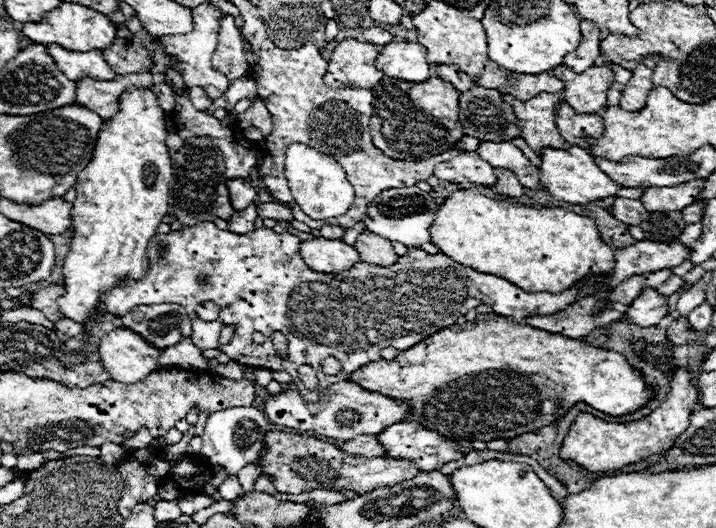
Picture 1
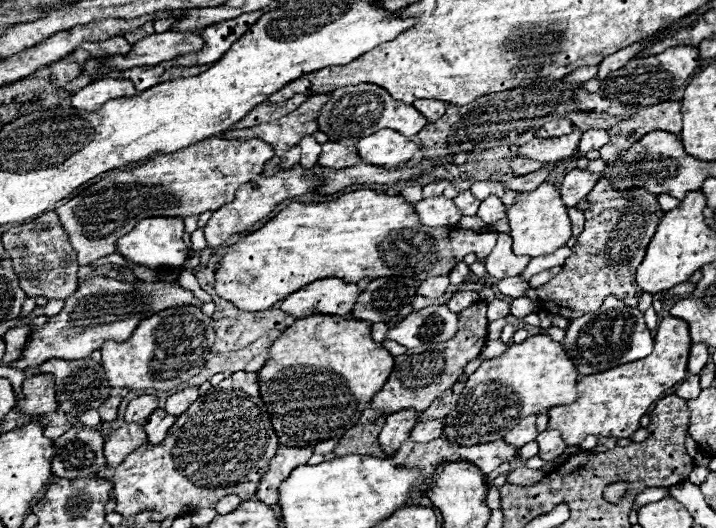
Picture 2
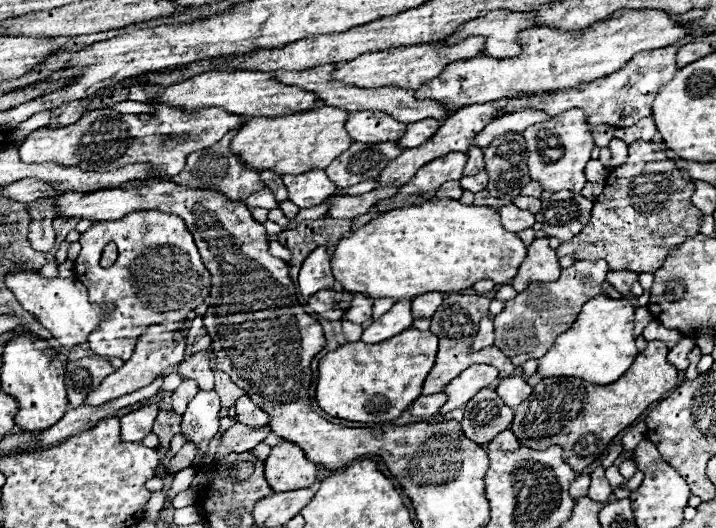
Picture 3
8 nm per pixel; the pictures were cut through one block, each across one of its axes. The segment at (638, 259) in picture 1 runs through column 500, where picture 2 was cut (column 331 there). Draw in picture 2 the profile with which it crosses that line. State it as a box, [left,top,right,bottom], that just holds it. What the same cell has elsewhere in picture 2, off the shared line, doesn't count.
[280,278,360,320]

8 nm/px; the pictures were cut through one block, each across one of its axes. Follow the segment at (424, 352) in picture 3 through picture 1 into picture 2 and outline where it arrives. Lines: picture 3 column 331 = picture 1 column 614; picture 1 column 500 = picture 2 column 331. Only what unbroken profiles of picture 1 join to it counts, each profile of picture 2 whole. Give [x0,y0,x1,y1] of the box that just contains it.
[258,316,394,448]

